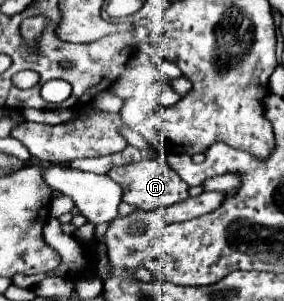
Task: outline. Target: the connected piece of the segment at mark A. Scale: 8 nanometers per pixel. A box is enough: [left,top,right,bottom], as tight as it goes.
[109,158,189,210]

